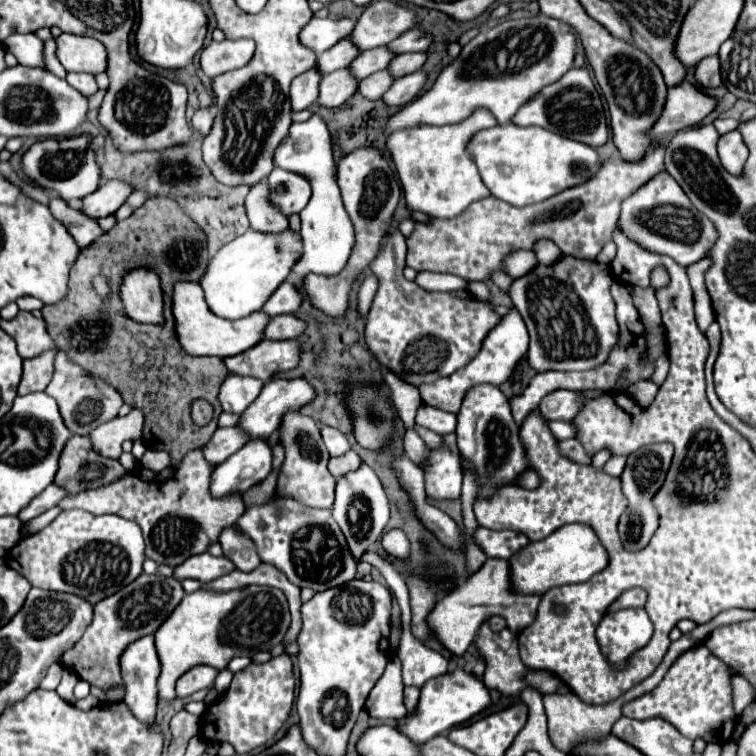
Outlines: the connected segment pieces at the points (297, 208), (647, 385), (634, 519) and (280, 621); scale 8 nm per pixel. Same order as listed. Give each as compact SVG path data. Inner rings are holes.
M274 168L266 178L268 190L274 206L284 214L300 214L310 198L310 184L306 178L286 172L282 168Z
M642 380L640 382L640 388L632 388L632 398L636 402L640 402L642 406L648 406L656 398L656 392L658 392L658 386L654 382Z
M662 442L662 444L642 446L640 450L636 450L628 456L628 462L626 462L626 468L624 468L620 480L622 480L622 488L624 488L624 494L626 494L630 504L628 504L628 508L622 514L620 524L618 524L622 544L628 552L640 552L642 548L646 548L648 540L652 538L652 534L658 528L658 516L656 516L656 510L654 510L650 498L658 492L658 488L664 482L664 476L670 468L672 452L674 452L674 446L668 442Z
M246 586L240 590L230 592L210 592L210 590L198 590L192 594L186 594L178 608L166 618L166 624L158 628L154 634L156 638L156 650L158 658L162 660L162 674L158 676L158 698L160 700L174 700L174 684L176 680L190 670L196 664L208 664L218 670L224 670L230 658L234 656L252 656L260 650L270 650L276 644L282 642L286 630L290 624L290 612L284 594L278 588L270 586Z

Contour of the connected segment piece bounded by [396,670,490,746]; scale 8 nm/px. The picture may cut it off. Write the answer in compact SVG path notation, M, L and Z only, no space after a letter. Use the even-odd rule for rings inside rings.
M454 670L454 672L448 672L446 676L438 676L438 680L428 680L422 686L422 694L416 710L396 722L398 722L398 730L404 736L408 736L414 744L420 746L430 738L466 722L474 714L488 708L488 704L490 704L490 694L484 682L474 674L468 674L464 670Z

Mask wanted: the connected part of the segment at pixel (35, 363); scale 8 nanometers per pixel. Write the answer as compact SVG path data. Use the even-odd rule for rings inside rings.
M46 350L32 360L24 360L24 376L18 386L18 394L30 394L44 390L54 376L54 350Z

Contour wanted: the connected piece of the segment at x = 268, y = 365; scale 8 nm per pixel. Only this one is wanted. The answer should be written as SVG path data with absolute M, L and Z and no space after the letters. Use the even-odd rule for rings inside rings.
M262 340L256 346L226 358L230 374L254 376L268 382L276 372L292 370L298 366L300 346L294 340Z

